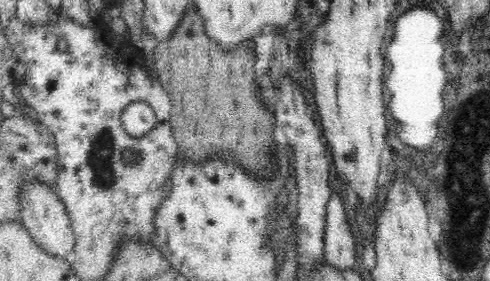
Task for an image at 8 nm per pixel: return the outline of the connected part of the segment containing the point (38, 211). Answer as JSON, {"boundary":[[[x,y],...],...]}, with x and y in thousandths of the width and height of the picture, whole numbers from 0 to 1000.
{"boundary":[[[53,648],[41,669],[43,794],[61,826],[63,847],[90,886],[90,897],[133,918],[149,890],[153,843],[135,733],[116,698],[116,676],[90,648]]]}

